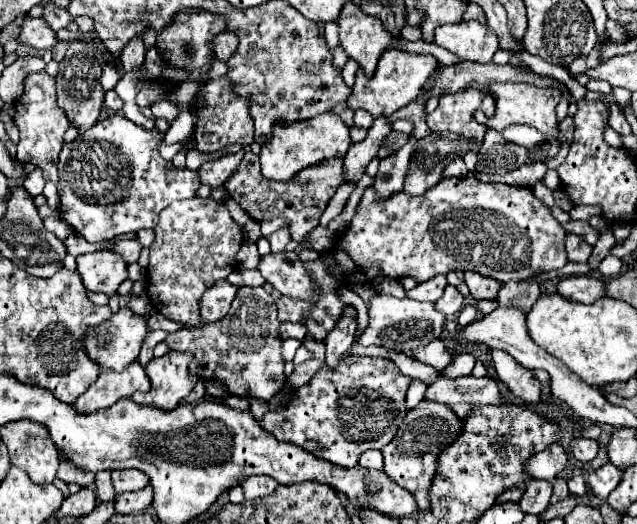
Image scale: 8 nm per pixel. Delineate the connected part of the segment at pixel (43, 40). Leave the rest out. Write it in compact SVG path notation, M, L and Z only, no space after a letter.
M26 17L24 23L20 25L18 43L34 47L34 49L52 49L56 45L56 37L54 37L54 31L46 27L42 17L40 19Z

